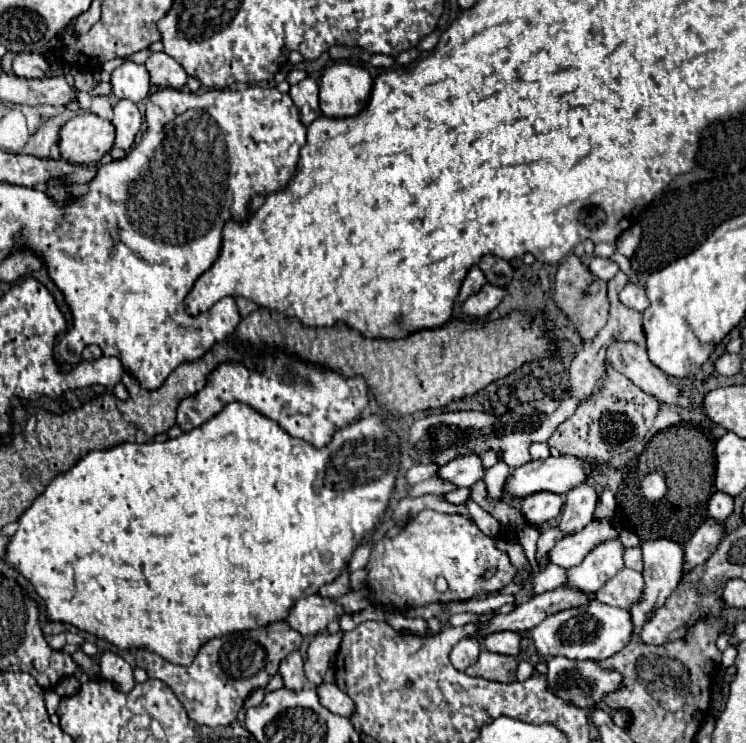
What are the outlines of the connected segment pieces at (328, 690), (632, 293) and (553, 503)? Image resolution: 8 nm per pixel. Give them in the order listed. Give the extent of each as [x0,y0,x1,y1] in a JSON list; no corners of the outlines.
[[318,683,356,719],[620,281,650,311],[520,493,562,529]]

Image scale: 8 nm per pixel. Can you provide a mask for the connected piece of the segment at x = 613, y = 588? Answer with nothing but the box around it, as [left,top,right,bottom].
[596,567,644,609]

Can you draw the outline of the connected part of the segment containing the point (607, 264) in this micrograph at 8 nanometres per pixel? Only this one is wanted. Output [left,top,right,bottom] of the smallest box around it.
[588,257,618,281]

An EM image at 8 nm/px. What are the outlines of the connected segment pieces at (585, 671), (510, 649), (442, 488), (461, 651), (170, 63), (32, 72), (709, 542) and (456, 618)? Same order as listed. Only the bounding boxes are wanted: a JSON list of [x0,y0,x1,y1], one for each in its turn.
[[546,657,624,709],[482,631,522,657],[408,479,456,497],[450,637,480,671],[146,53,186,89],[12,53,46,79],[682,521,722,573],[450,613,480,627]]

